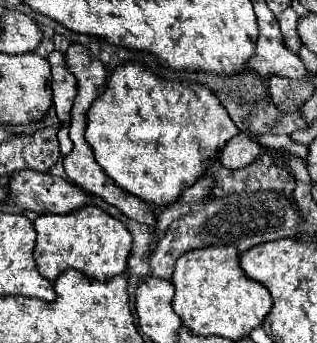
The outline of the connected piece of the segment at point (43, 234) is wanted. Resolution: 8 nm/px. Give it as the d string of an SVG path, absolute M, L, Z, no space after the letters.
M89 205L67 215L39 215L33 225L37 231L33 257L37 271L49 281L55 281L65 269L77 269L97 281L109 281L127 269L133 237L121 221L107 215L97 205Z

